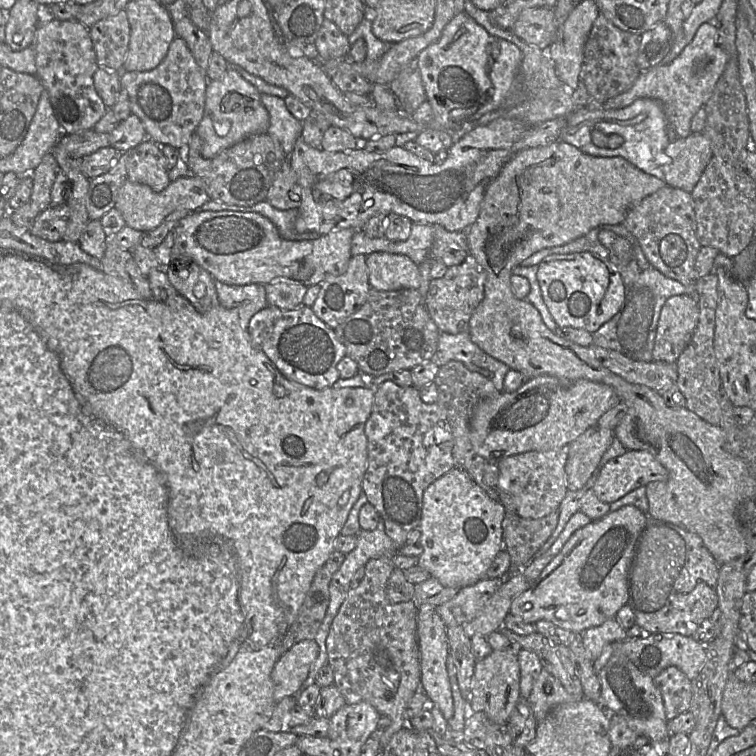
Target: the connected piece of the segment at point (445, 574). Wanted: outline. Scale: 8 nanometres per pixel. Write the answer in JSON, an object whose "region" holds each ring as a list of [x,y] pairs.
{"region":[[[453,468],[445,473],[424,491],[419,543],[422,553],[418,558],[421,568],[429,572],[444,587],[462,589],[474,585],[486,576],[493,559],[504,549],[502,520],[505,516],[504,506],[492,500],[463,470]]]}

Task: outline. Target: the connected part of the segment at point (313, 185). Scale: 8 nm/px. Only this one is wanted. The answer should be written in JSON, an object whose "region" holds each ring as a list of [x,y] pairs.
{"region":[[[496,118],[487,125],[472,129],[455,141],[441,164],[419,158],[396,145],[382,153],[368,152],[364,148],[328,152],[311,147],[300,135],[289,156],[302,189],[294,229],[299,234],[314,232],[318,235],[343,228],[363,230],[372,216],[394,213],[409,218],[412,223],[438,224],[451,232],[467,231],[477,219],[487,185],[512,158],[512,145],[529,128],[530,126],[515,118]]]}

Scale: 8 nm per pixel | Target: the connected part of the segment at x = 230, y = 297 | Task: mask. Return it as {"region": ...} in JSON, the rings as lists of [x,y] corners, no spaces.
{"region":[[[214,281],[220,305],[238,310],[240,325],[248,330],[251,318],[267,306],[265,285],[228,285]]]}

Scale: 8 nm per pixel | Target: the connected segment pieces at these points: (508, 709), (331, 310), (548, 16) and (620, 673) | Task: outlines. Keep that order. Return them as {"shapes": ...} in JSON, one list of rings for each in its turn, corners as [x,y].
{"shapes":[[[[493,650],[475,663],[470,706],[474,712],[483,712],[494,724],[506,725],[520,698],[520,676],[517,657],[501,650]]],[[[362,254],[352,256],[343,274],[328,277],[319,285],[320,292],[311,308],[329,328],[335,329],[347,317],[355,313],[367,299],[371,287],[368,282],[366,256]]],[[[546,7],[525,9],[511,30],[524,42],[545,51],[557,35],[554,11]]],[[[613,653],[606,665],[597,673],[600,681],[601,705],[609,712],[621,716],[638,736],[646,737],[654,750],[661,750],[670,734],[663,699],[653,678],[643,674],[623,654]]]]}

